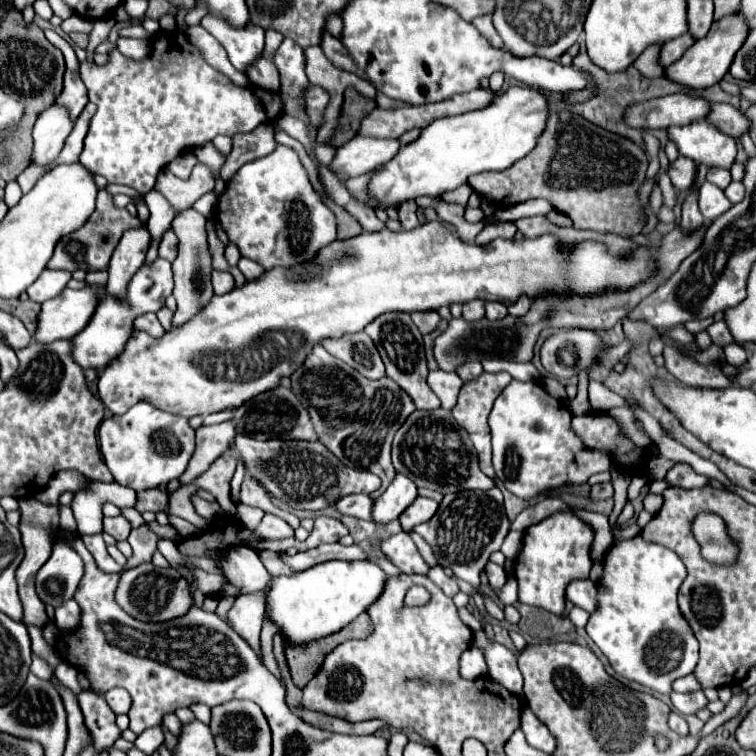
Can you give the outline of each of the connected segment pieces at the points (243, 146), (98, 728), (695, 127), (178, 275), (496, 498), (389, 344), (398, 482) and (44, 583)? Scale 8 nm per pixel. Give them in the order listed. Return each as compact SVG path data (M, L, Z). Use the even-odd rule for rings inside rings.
M261 124L253 132L249 132L249 134L237 134L231 140L231 154L225 160L225 164L219 168L219 178L223 182L231 180L235 176L235 172L243 164L271 154L275 150L275 146L277 146L277 142L273 138L273 126L271 124Z
M85 690L77 696L81 712L85 716L85 726L91 734L93 746L97 752L113 746L117 738L121 738L121 730L115 724L115 714L105 702L105 698L93 690Z
M699 120L687 126L669 128L669 140L679 148L679 154L705 166L731 168L735 160L735 140L717 130L709 120Z
M187 208L173 220L173 230L179 238L179 256L173 262L173 274L175 274L175 288L173 296L177 300L177 312L173 316L173 326L181 326L187 320L191 320L213 296L211 286L211 254L207 246L207 232L205 232L205 218Z
M491 488L487 492L463 490L457 494L445 494L437 514L429 522L419 524L413 530L427 540L437 556L437 562L443 568L451 568L457 578L469 582L471 586L479 586L479 574L485 568L489 554L501 548L509 532L503 494L499 488Z
M389 312L383 314L383 318L379 316L377 320L373 320L365 332L373 338L385 366L387 366L387 376L391 380L395 380L415 402L417 410L435 410L439 408L439 400L433 394L433 390L427 386L427 360L425 360L425 352L423 352L423 336L417 330L417 326L413 326L413 320L409 314L403 312Z
M397 474L391 486L373 502L373 512L371 512L373 522L389 524L397 520L399 514L415 500L415 496L417 496L417 488L413 480Z
M63 532L63 538L53 546L51 558L37 572L37 594L51 608L59 608L71 600L83 576L83 560L67 544L69 538L73 538L73 534Z

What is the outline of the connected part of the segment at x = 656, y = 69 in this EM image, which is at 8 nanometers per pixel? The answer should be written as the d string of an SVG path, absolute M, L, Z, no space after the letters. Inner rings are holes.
M661 45L648 46L644 52L635 60L633 66L647 78L656 78L663 75L663 69L659 64L659 52Z

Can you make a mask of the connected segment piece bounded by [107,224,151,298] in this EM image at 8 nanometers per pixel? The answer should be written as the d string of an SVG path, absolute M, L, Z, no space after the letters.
M143 224L141 228L129 228L125 230L119 246L115 248L111 262L109 262L109 282L107 282L107 294L123 298L129 280L133 274L143 266L145 254L149 250L149 230Z

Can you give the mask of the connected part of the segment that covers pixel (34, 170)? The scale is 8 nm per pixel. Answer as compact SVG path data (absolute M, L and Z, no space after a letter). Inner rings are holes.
M31 164L19 178L17 178L17 182L19 182L19 186L21 186L21 190L23 190L23 194L27 194L33 186L35 186L35 182L43 176L47 172L47 166L37 166L37 164Z

